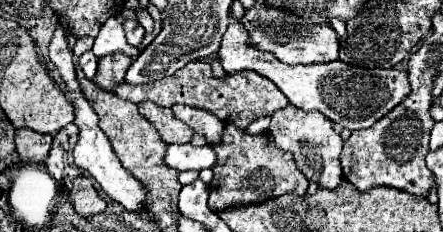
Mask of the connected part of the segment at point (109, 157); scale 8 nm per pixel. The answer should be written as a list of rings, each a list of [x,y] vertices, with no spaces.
[[[80,92],[78,98],[72,100],[72,106],[74,106],[74,112],[76,112],[76,118],[74,118],[74,124],[80,128],[78,132],[78,142],[74,146],[74,164],[82,170],[86,170],[100,186],[102,190],[116,202],[120,202],[126,210],[132,210],[132,212],[138,212],[142,208],[142,202],[146,198],[146,190],[144,186],[130,174],[122,168],[120,160],[116,158],[116,154],[112,152],[112,146],[110,146],[110,140],[106,138],[104,130],[98,126],[98,116],[94,114],[94,108],[90,106],[90,102],[84,98],[84,94]]]

